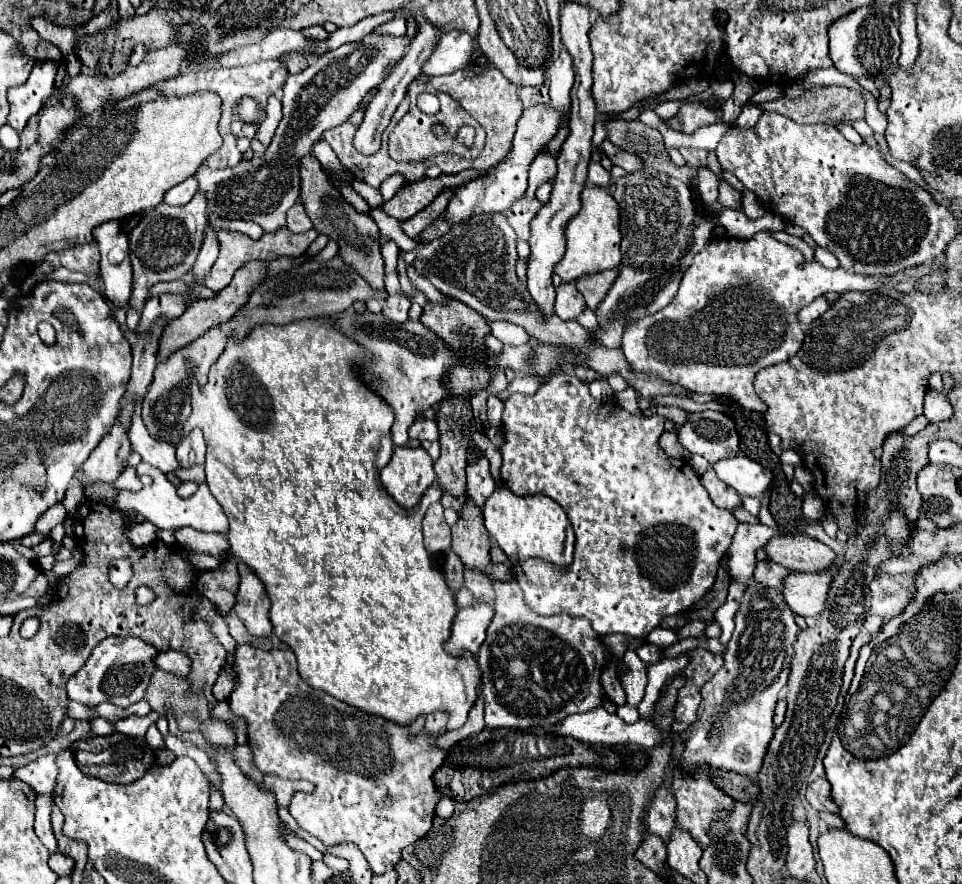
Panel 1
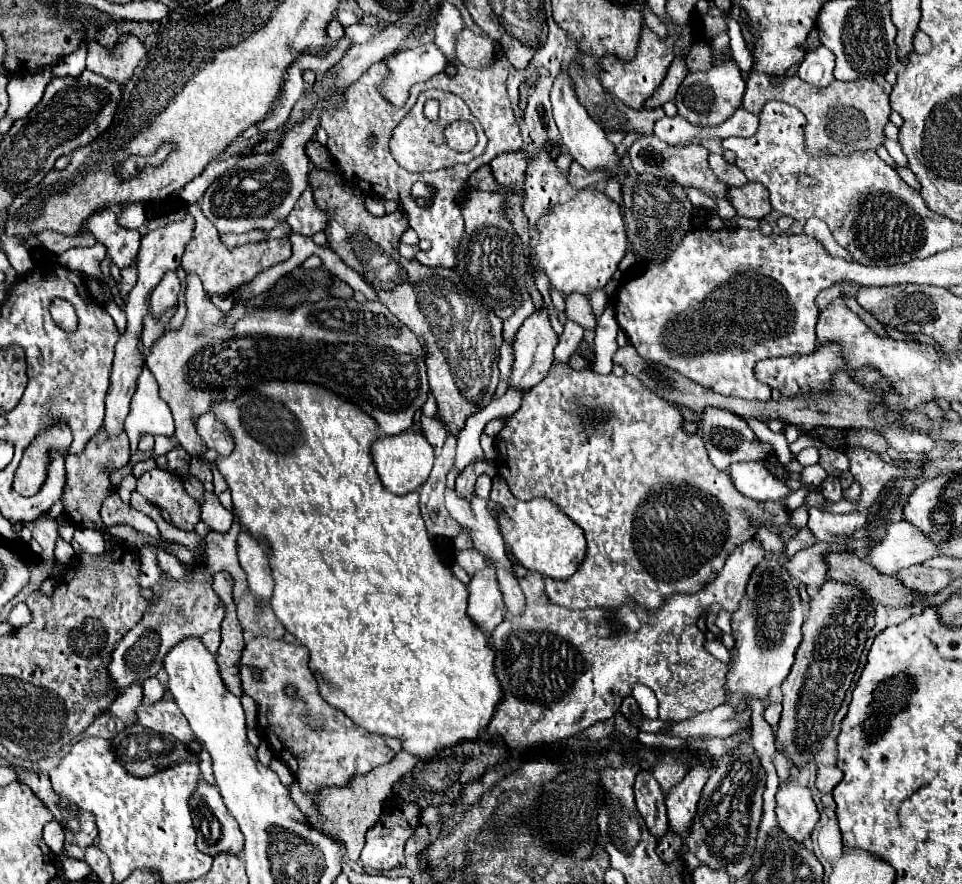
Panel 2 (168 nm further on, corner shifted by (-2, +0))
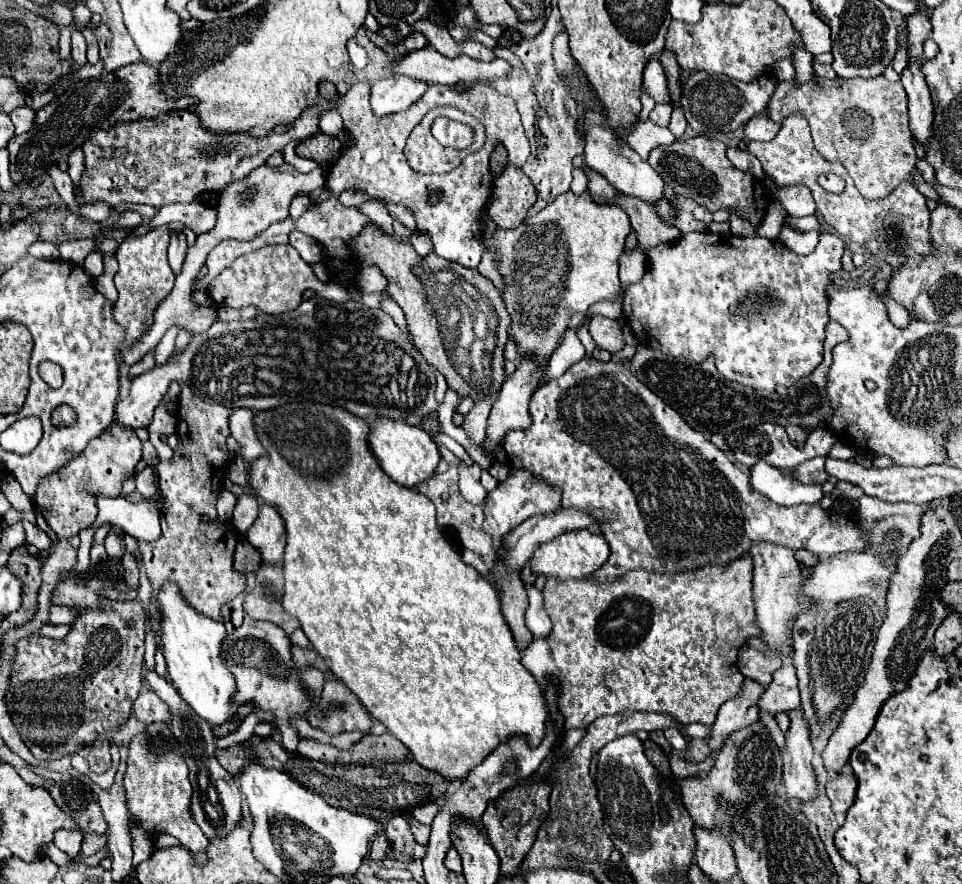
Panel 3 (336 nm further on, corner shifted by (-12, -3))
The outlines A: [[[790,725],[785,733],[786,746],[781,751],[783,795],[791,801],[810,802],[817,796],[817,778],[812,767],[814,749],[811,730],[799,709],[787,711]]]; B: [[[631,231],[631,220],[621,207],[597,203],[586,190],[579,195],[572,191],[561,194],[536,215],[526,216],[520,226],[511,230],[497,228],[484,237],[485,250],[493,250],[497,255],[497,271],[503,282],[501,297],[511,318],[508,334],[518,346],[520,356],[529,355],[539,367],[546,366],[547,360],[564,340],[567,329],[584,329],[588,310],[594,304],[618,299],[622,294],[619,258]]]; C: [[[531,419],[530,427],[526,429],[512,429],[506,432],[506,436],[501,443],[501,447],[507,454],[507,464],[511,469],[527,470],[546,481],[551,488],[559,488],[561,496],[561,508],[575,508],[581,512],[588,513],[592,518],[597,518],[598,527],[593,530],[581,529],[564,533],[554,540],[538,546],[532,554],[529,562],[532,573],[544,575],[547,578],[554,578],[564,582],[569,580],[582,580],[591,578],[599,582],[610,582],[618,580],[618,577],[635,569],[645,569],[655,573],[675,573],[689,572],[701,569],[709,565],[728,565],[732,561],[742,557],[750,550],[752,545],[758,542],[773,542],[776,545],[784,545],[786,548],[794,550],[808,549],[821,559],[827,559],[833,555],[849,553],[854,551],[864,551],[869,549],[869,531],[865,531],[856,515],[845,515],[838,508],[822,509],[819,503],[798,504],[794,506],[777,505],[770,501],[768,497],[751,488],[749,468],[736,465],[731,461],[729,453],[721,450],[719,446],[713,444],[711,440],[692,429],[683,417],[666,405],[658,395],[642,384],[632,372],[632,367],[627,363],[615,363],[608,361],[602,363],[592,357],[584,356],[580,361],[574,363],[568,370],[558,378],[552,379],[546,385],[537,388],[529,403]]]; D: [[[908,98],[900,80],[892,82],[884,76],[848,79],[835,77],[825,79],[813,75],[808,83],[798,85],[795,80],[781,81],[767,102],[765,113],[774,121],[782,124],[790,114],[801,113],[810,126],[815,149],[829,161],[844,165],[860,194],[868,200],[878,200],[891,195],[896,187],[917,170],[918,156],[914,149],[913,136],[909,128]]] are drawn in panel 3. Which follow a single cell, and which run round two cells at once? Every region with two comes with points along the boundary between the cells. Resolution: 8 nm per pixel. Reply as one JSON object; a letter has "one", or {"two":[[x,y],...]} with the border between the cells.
{"A":"one","B":"one","C":{"two":[[597,527],[607,542],[609,554],[591,577]]},"D":"one"}

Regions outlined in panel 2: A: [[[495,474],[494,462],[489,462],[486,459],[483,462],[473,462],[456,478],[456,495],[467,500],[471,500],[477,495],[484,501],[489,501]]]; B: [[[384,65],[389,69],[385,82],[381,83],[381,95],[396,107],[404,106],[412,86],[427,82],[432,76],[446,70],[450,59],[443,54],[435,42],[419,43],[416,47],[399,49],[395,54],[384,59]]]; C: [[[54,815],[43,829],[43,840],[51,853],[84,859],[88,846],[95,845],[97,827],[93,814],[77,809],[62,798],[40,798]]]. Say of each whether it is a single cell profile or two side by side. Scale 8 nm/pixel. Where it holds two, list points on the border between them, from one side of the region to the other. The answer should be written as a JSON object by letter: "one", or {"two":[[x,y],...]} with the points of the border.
{"A":{"two":[[492,477],[489,474],[483,473],[476,479],[474,486],[476,494]]},"B":"one","C":{"two":[[52,819],[63,830],[63,852]]}}

